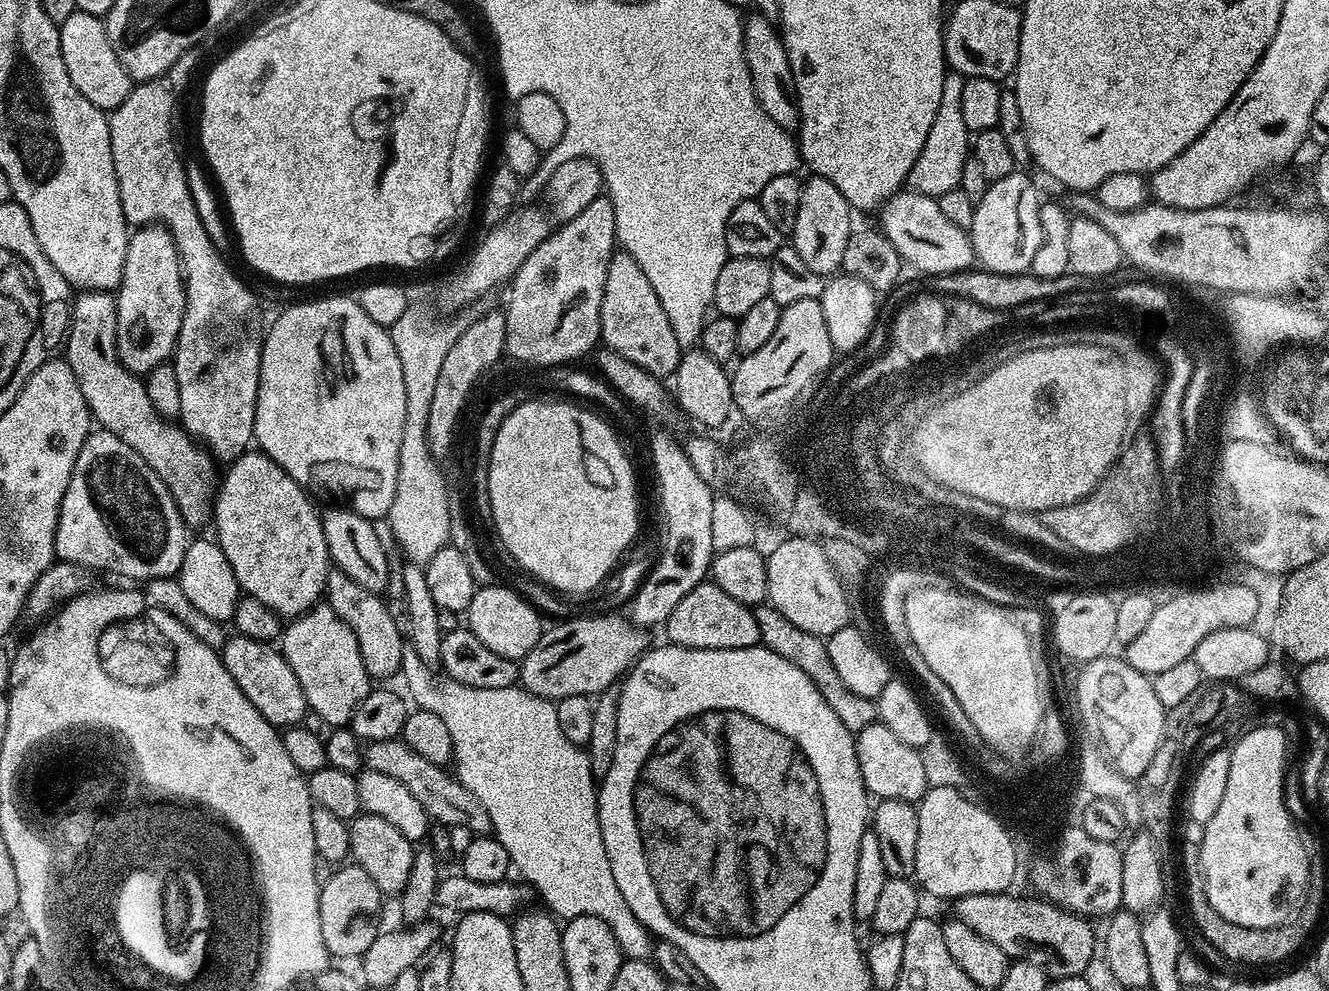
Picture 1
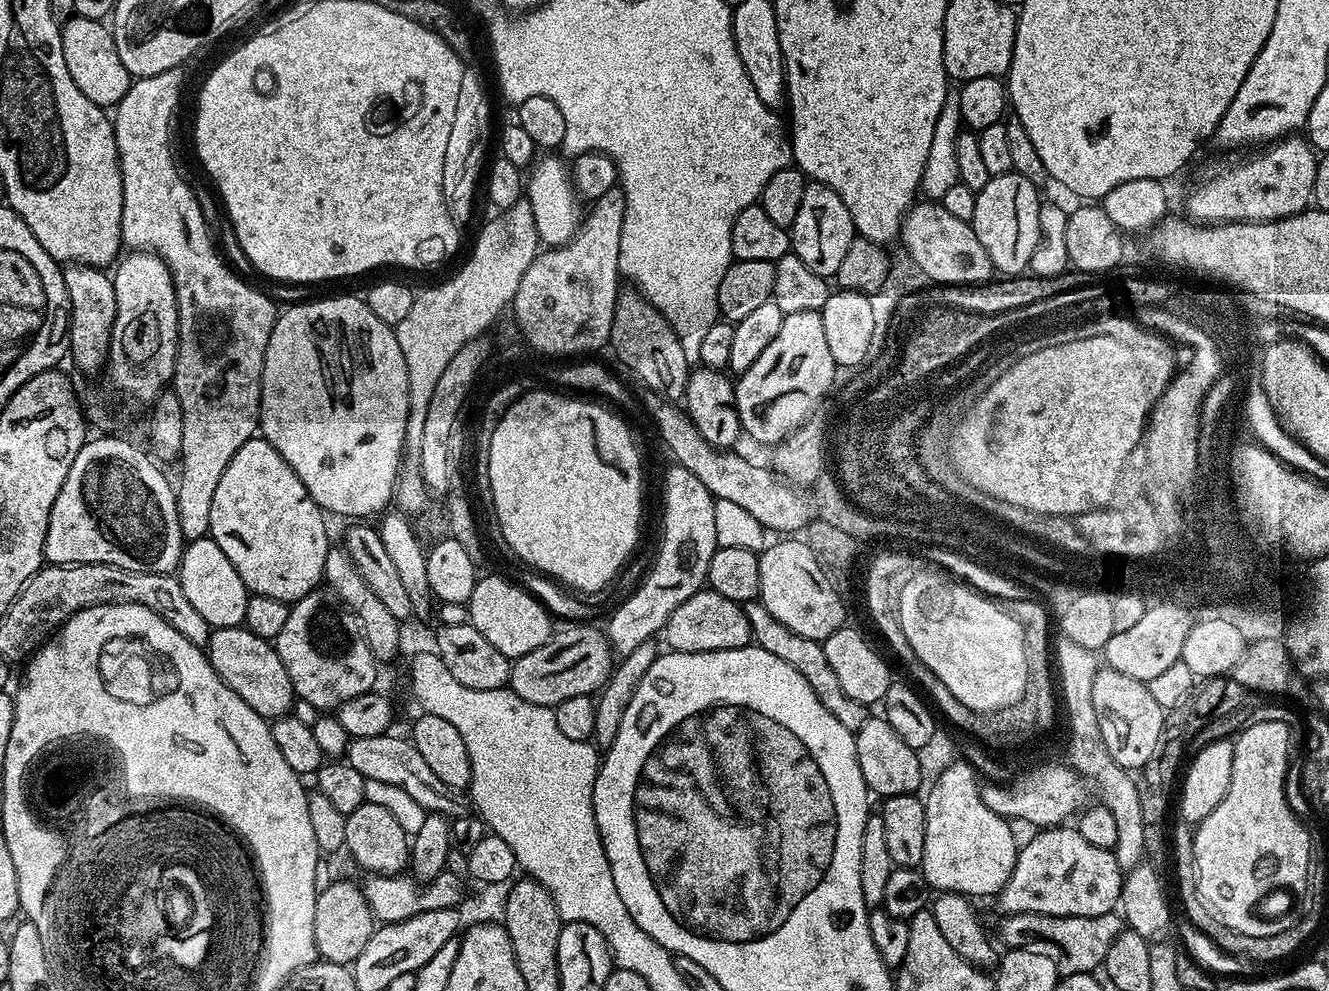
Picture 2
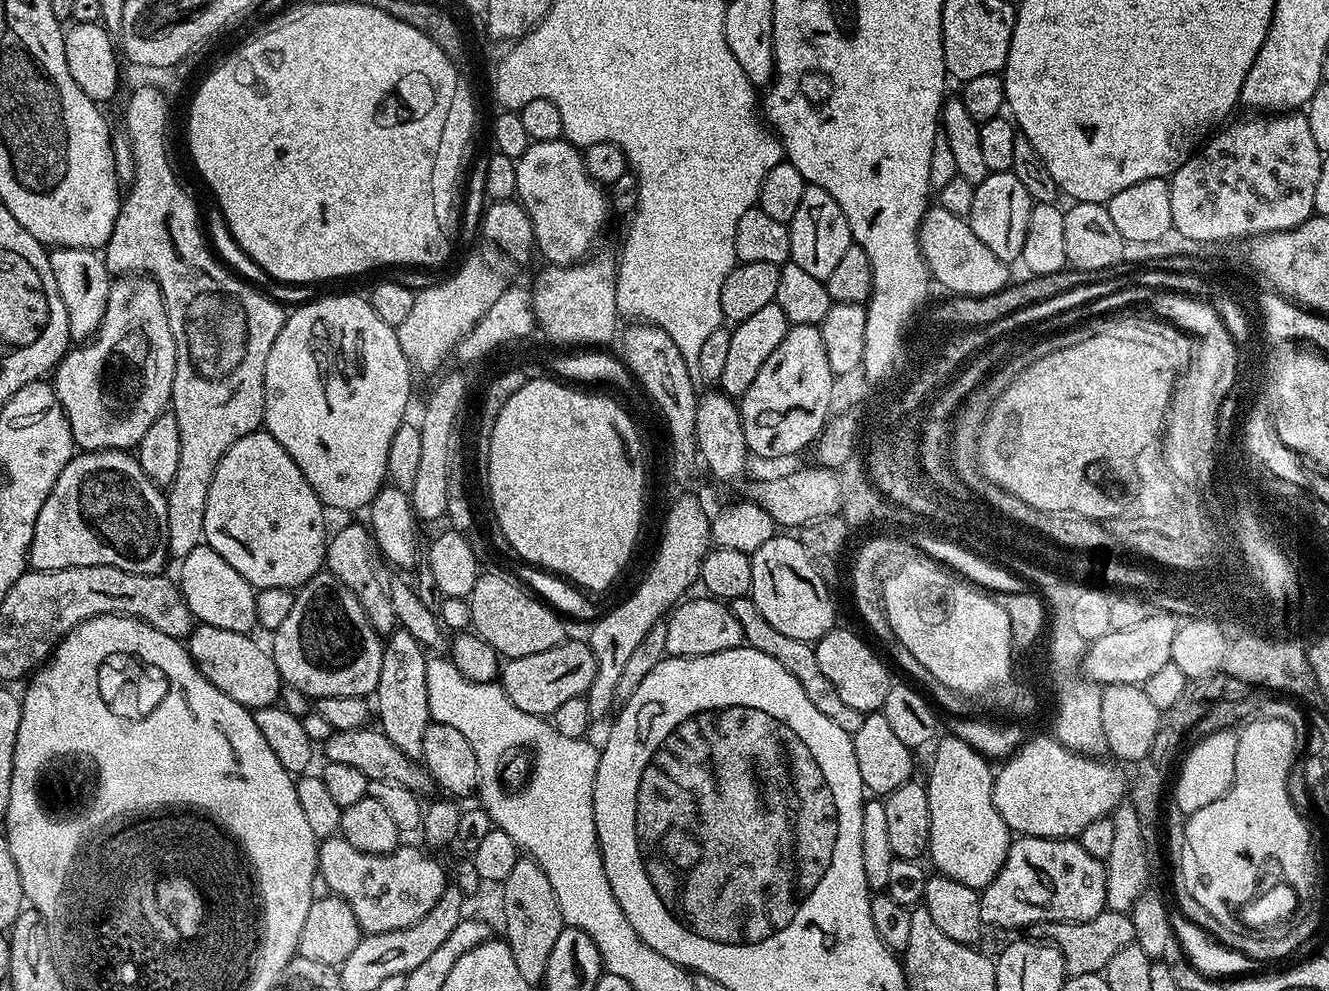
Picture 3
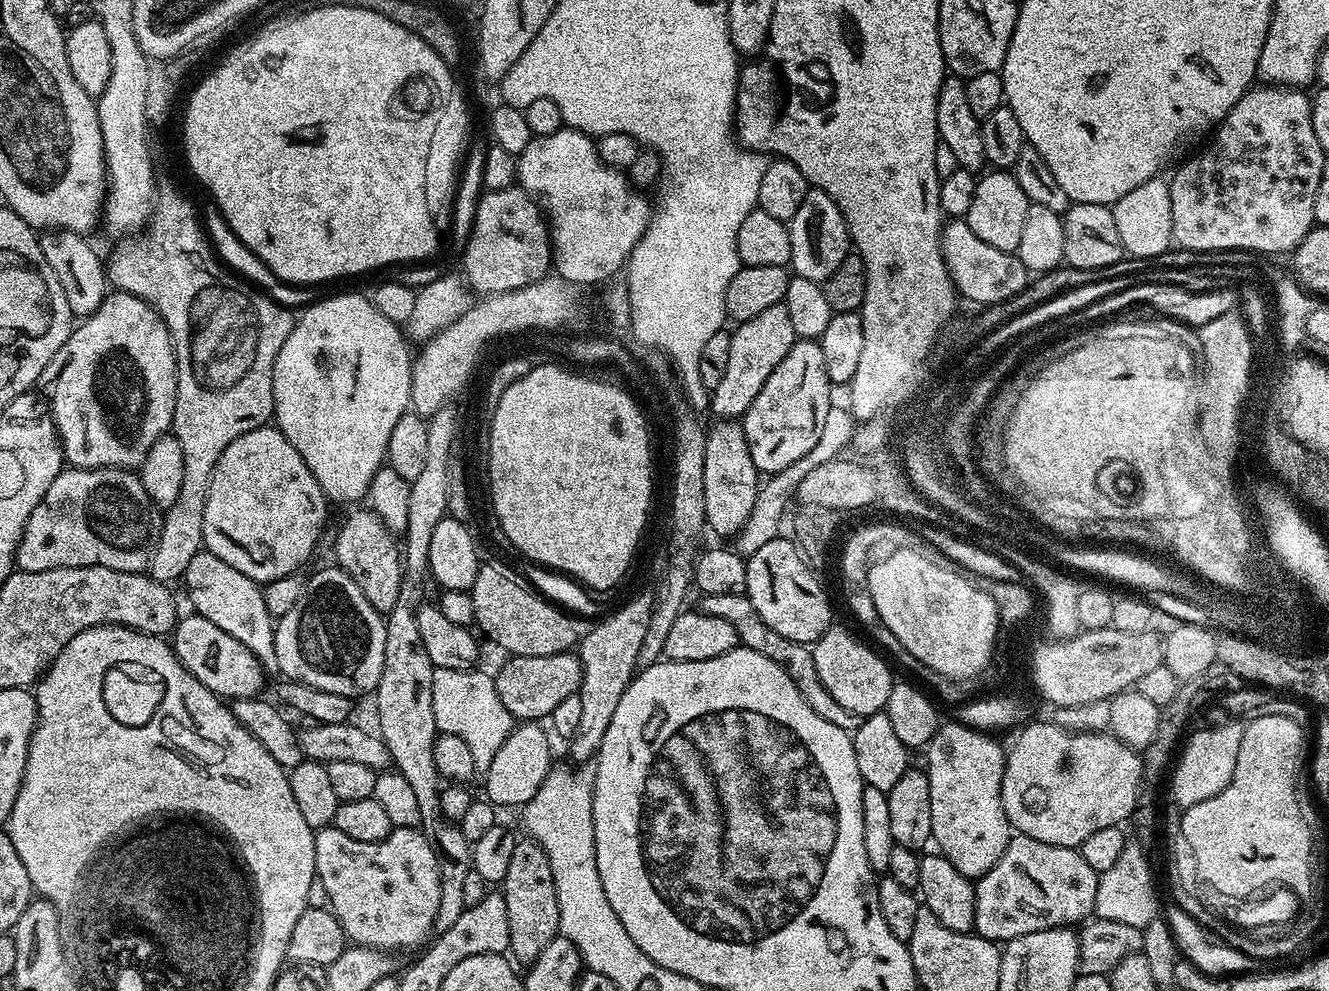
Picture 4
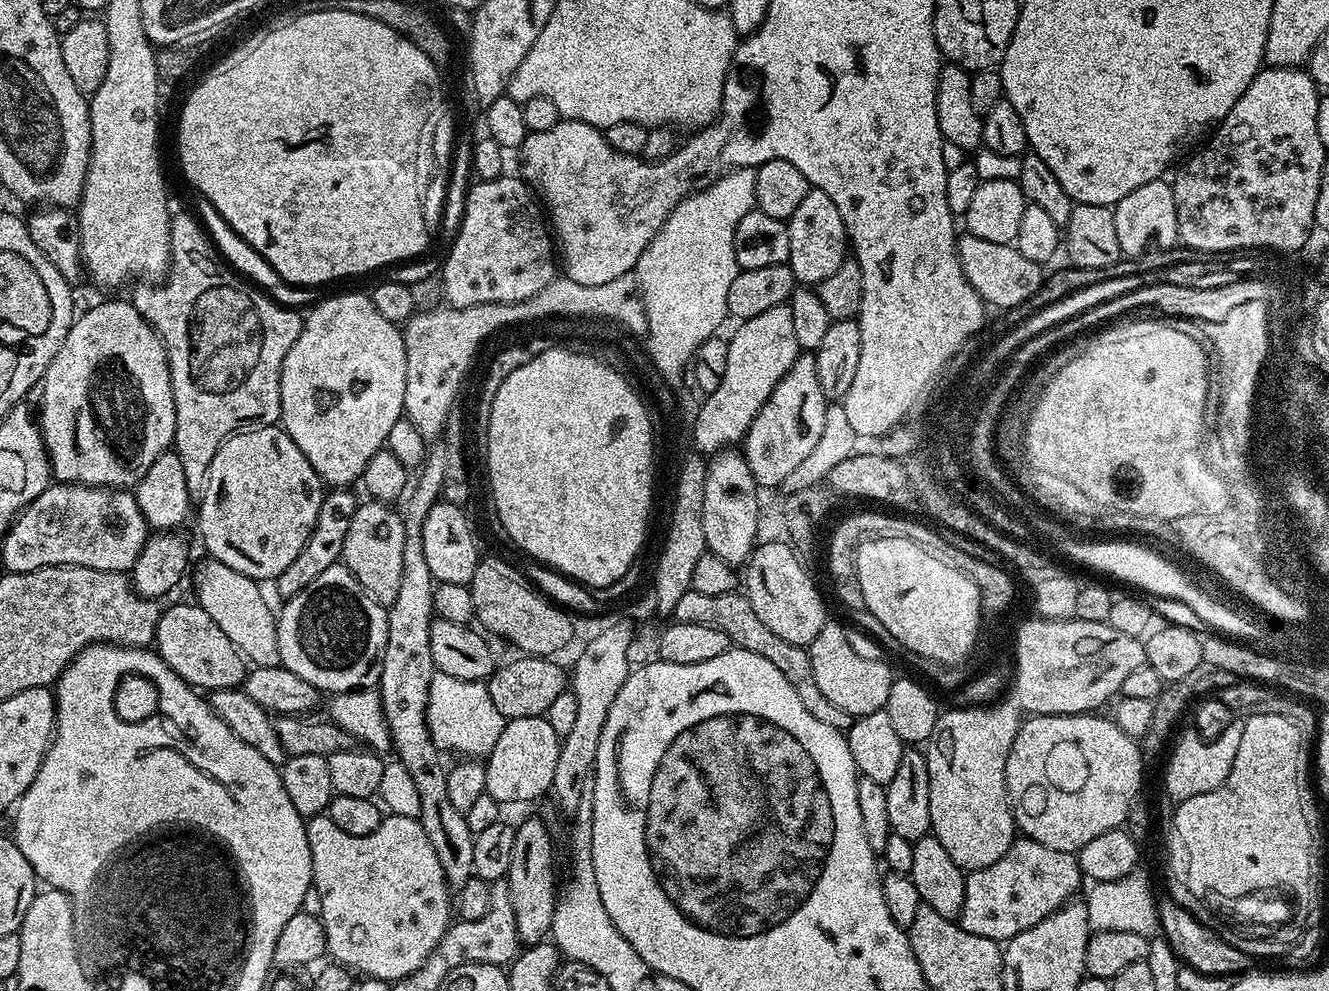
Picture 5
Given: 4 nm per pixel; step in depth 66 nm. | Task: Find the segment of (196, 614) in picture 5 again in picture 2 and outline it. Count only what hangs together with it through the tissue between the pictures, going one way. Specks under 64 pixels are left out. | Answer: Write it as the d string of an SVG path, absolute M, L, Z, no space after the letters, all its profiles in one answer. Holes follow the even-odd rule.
M243 626L213 627L206 651L210 666L214 666L218 678L222 678L222 682L226 682L226 686L230 686L230 690L234 690L234 694L238 694L238 698L250 706L250 710L269 722L293 711L292 703L297 703L298 697L273 641L258 638L258 634Z

